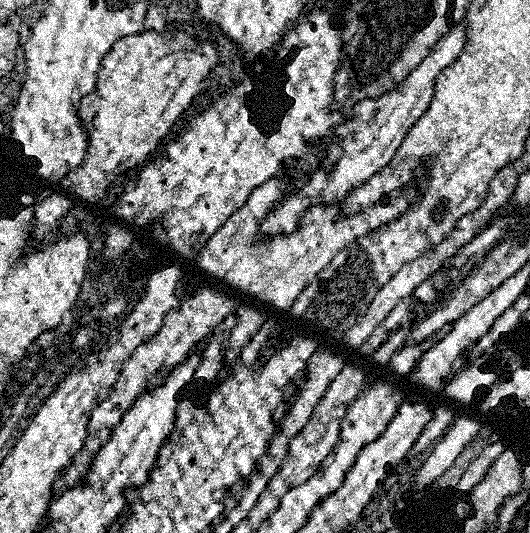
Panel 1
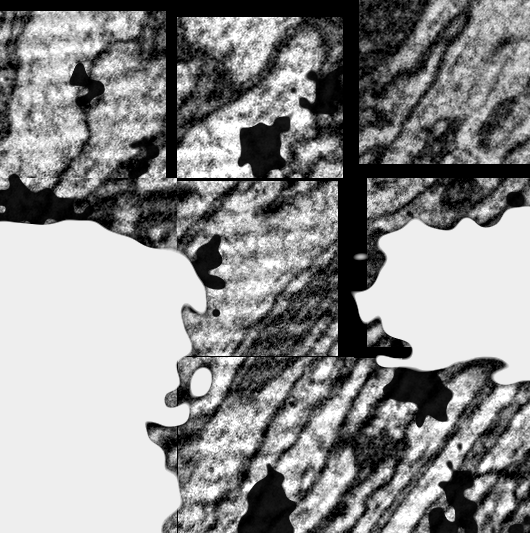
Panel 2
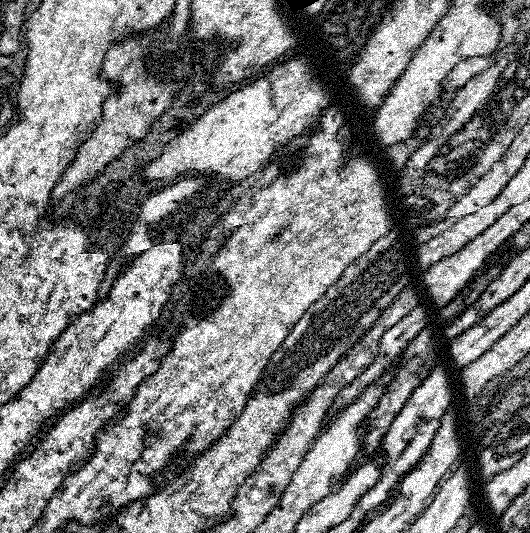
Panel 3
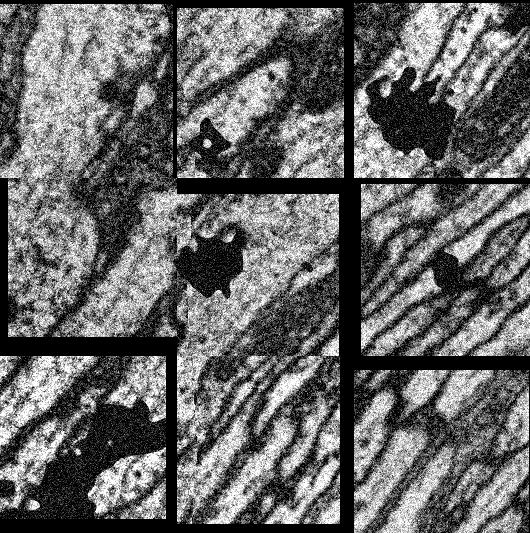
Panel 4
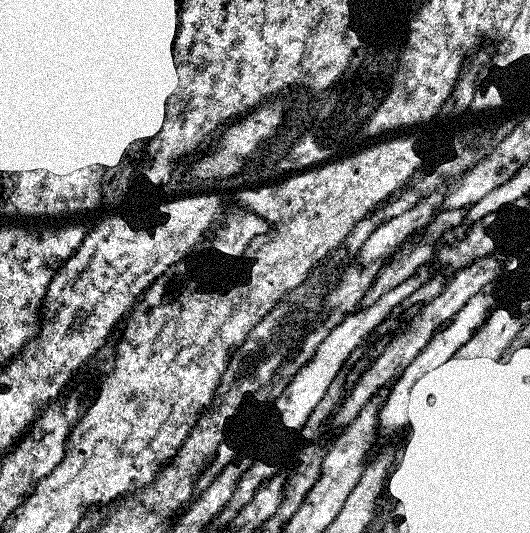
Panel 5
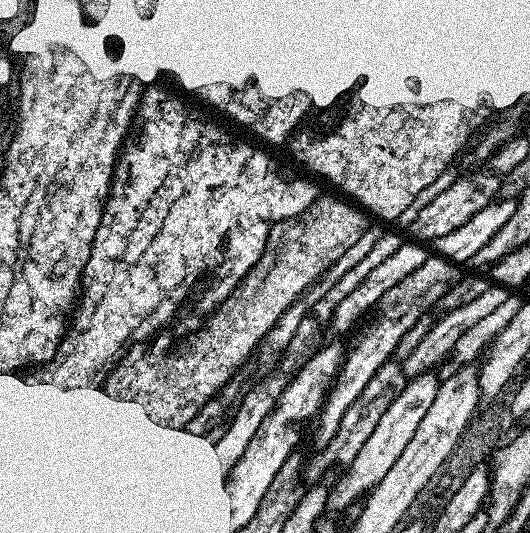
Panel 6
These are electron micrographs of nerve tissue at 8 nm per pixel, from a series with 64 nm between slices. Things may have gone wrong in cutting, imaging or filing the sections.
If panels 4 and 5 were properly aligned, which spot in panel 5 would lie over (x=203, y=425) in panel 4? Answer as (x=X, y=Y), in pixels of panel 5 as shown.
(x=216, y=444)

